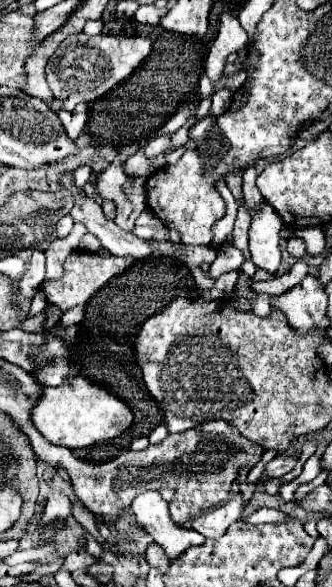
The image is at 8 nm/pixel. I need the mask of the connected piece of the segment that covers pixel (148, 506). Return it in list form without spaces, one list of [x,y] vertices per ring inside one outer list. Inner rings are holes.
[[[147,491],[135,497],[133,513],[157,545],[163,547],[169,561],[175,561],[193,545],[203,545],[205,537],[193,529],[181,529],[171,523],[167,501],[157,491]]]

